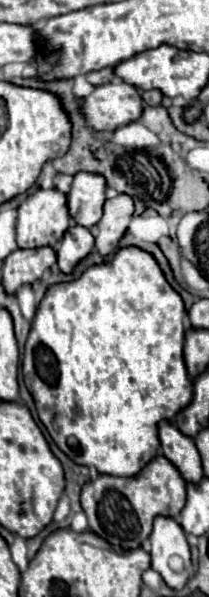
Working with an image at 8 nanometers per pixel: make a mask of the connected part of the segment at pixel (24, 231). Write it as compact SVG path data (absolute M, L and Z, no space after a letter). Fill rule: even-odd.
M54 187L38 189L36 193L28 195L18 207L16 239L18 239L18 247L22 249L34 249L34 247L44 247L44 245L56 247L56 243L62 239L68 227L70 227L70 215L68 215L66 195Z

